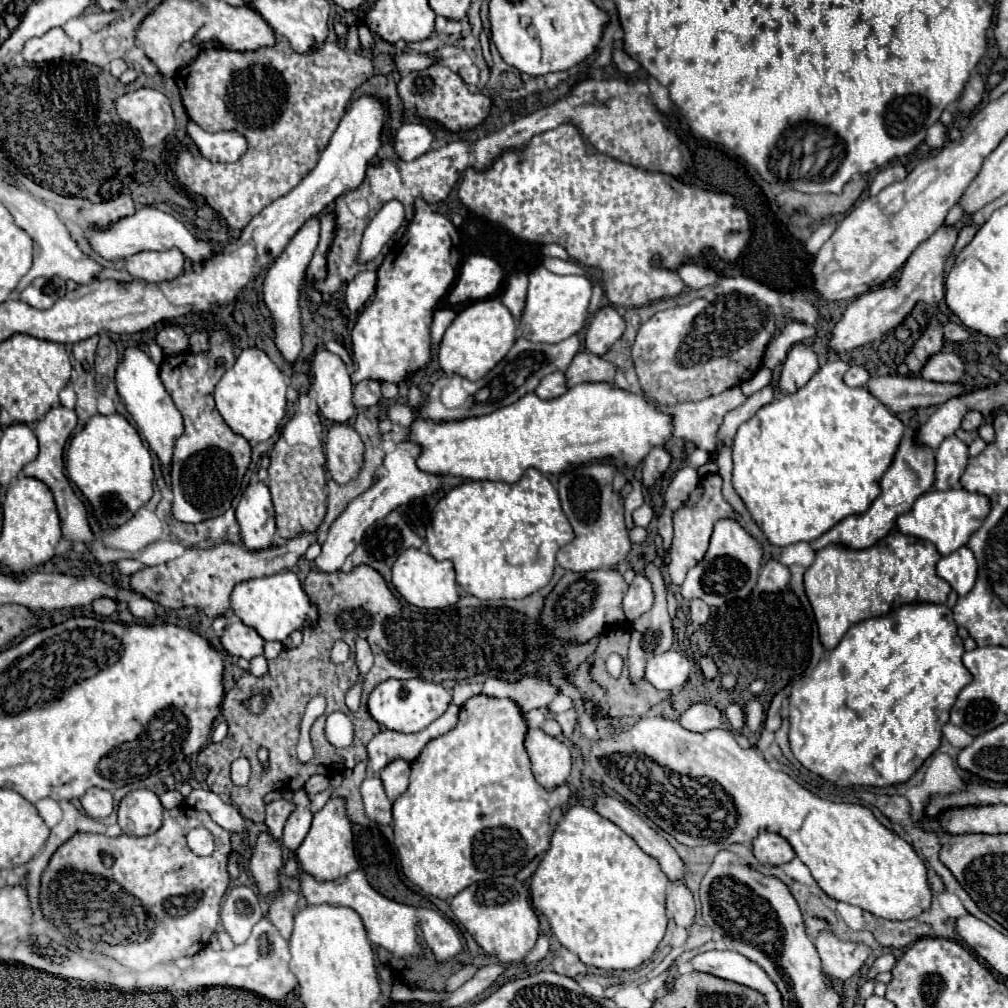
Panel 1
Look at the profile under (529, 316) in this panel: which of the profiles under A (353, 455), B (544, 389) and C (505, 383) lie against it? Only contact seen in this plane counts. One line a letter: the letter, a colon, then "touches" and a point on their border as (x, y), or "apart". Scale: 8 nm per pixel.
A: apart
B: apart
C: touches (546, 342)

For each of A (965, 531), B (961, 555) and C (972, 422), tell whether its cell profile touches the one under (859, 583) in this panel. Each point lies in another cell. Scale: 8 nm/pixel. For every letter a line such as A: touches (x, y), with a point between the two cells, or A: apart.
A: touches (921, 539)
B: touches (940, 576)
C: apart

